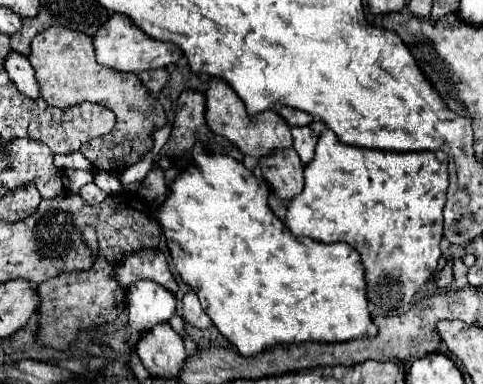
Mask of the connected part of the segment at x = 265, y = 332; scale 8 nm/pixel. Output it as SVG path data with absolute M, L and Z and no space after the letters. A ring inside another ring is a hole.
M197 146L197 154L193 154L193 156L195 156L195 160L192 160L191 165L177 176L177 180L171 186L171 196L155 212L155 218L163 226L163 232L167 236L167 244L169 244L175 268L181 274L183 282L187 282L197 292L199 300L205 306L207 316L213 320L217 330L239 350L241 356L253 356L253 354L265 350L267 346L279 343L345 342L345 340L365 338L365 336L375 336L377 334L377 326L373 324L371 312L369 312L365 268L363 268L361 256L359 256L359 252L355 248L351 248L345 242L323 244L323 242L315 242L311 238L297 238L297 236L289 234L285 224L269 210L269 204L267 204L269 186L261 178L257 178L241 162L237 162L237 160L233 160L229 156L205 154L205 150L201 150L201 146Z

